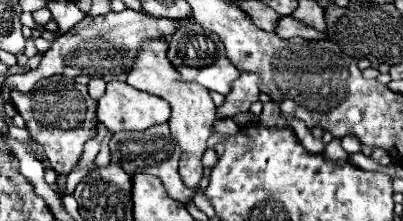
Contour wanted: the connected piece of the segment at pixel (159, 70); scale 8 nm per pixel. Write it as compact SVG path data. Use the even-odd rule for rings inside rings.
M152 39L148 43L144 43L144 47L140 49L138 57L136 57L136 65L132 67L132 71L128 73L128 83L132 87L136 87L138 91L146 91L152 95L158 95L162 99L166 99L172 107L172 115L168 119L172 137L178 141L180 149L182 149L182 157L180 157L180 177L184 181L186 187L190 189L198 189L200 177L204 173L204 165L202 165L202 155L206 151L206 141L212 133L214 121L218 119L216 115L216 105L208 93L208 89L196 85L196 83L184 83L178 81L178 75L172 71L172 63L168 63L166 57L168 45L162 39Z

